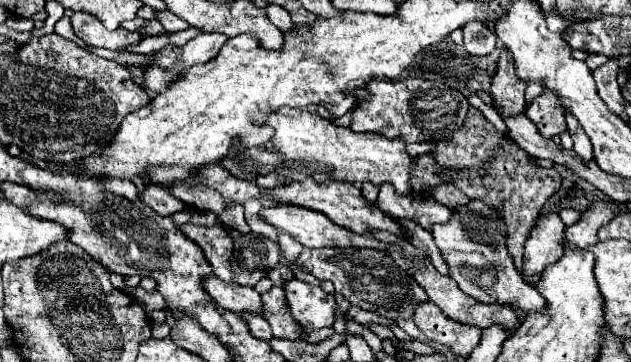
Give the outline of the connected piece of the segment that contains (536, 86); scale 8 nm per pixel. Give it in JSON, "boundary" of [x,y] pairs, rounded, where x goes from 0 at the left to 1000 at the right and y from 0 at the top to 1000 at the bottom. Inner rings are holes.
{"boundary":[[[859,221],[843,224],[835,235],[832,254],[832,301],[843,276],[861,257],[862,227]]]}

